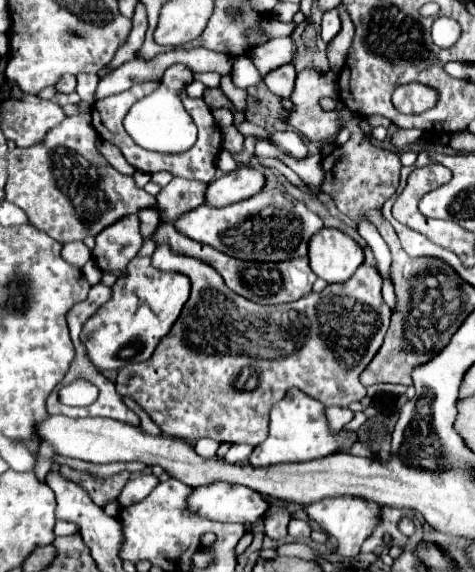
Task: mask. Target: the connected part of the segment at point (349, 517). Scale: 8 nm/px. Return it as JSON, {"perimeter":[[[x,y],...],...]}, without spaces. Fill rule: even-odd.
{"perimeter":[[[335,496],[335,498],[323,498],[319,502],[305,504],[303,510],[309,514],[313,522],[323,528],[325,534],[333,536],[337,540],[337,554],[341,556],[357,556],[361,550],[361,544],[373,534],[373,530],[381,524],[381,506],[375,502],[367,502],[363,498],[351,498],[351,496]],[[327,500],[333,500],[333,506],[329,506]]]}

